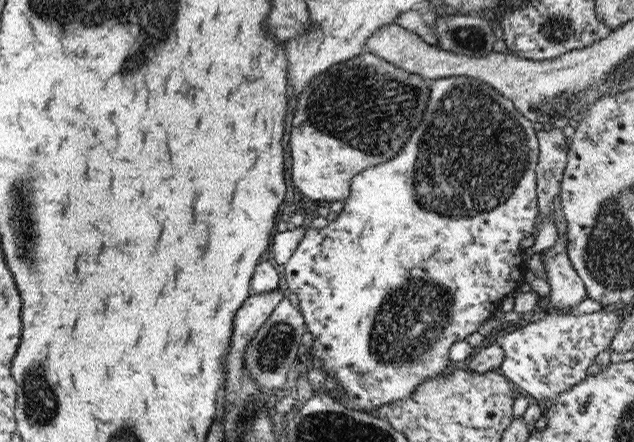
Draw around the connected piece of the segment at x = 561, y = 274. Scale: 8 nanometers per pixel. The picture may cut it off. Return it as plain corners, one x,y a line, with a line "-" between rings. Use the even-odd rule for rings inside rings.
558,233
558,240
551,249
541,251
541,260
544,264
547,278
551,284
551,291
547,299
550,311
566,311
588,297
584,281
577,275
568,257
567,240

